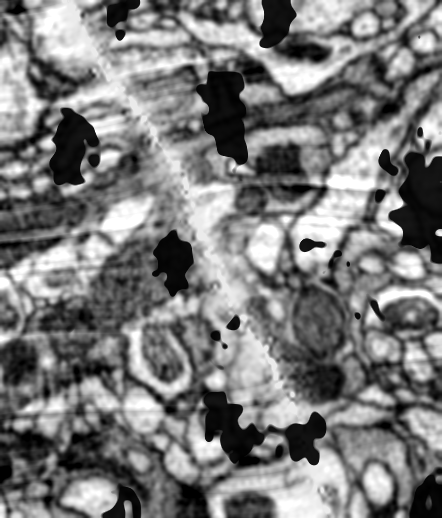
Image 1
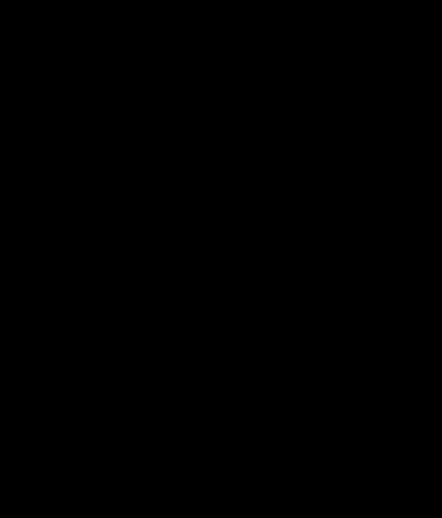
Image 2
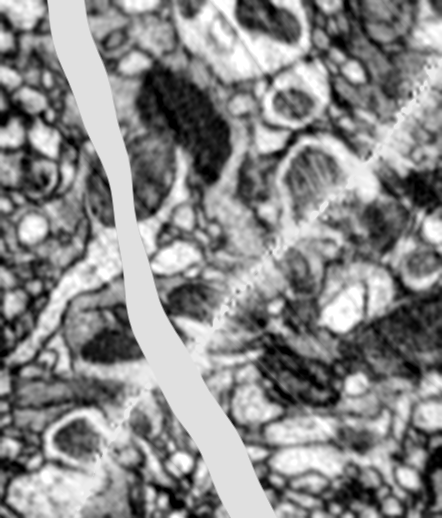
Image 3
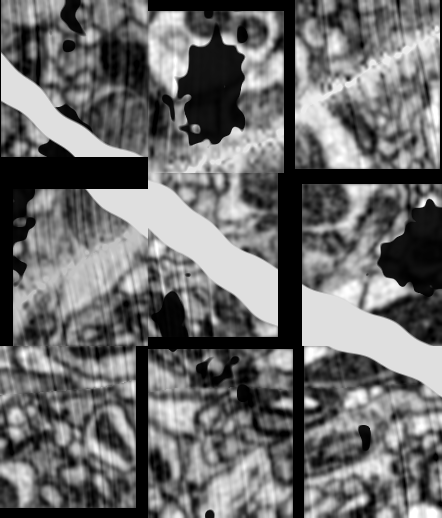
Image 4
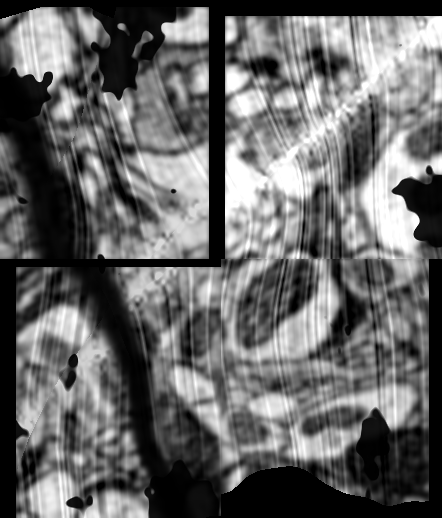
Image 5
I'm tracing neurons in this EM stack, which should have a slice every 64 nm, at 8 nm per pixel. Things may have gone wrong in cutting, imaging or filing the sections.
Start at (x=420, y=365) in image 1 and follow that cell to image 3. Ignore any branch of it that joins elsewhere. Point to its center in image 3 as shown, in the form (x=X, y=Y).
(x=46, y=140)

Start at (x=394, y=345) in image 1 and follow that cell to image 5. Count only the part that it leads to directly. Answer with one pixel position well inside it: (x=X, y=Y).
(x=250, y=103)

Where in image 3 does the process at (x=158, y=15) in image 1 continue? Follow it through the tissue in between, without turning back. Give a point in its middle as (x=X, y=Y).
(x=313, y=484)

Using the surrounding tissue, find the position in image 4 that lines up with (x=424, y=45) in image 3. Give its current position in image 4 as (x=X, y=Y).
(x=399, y=10)

